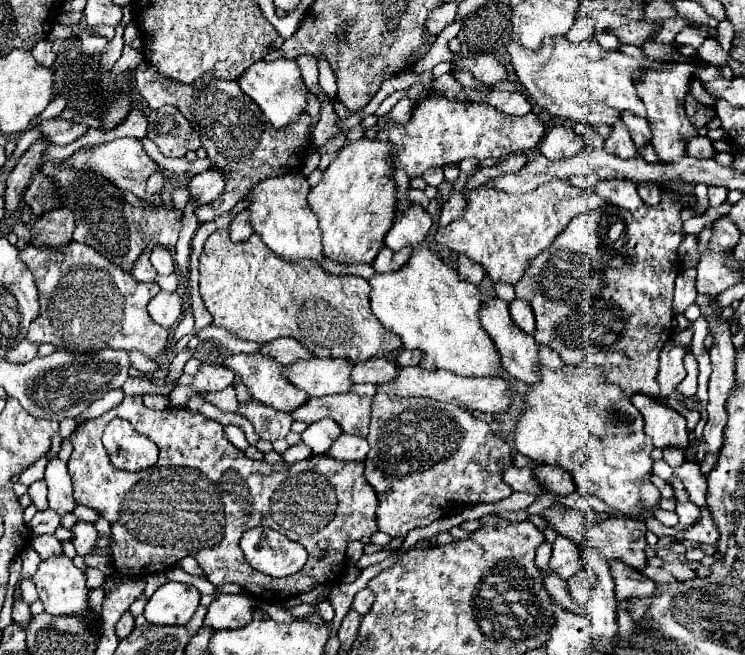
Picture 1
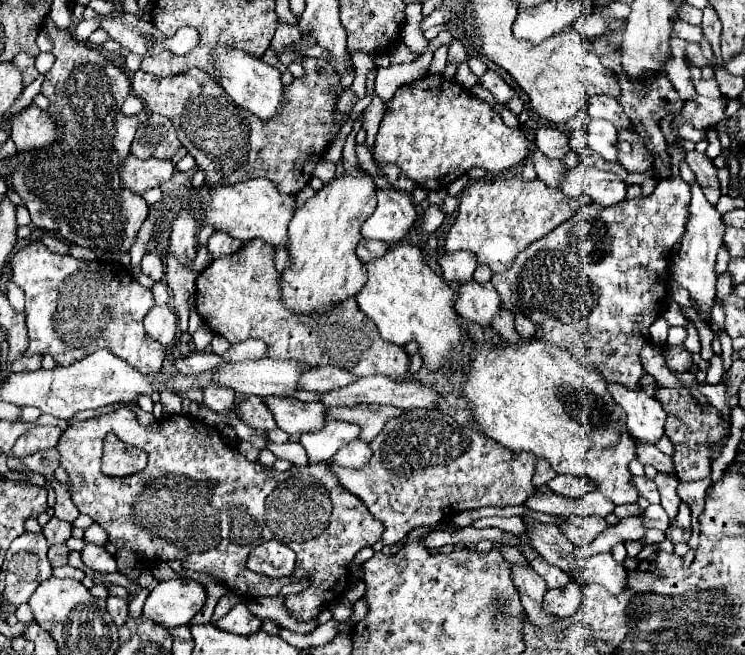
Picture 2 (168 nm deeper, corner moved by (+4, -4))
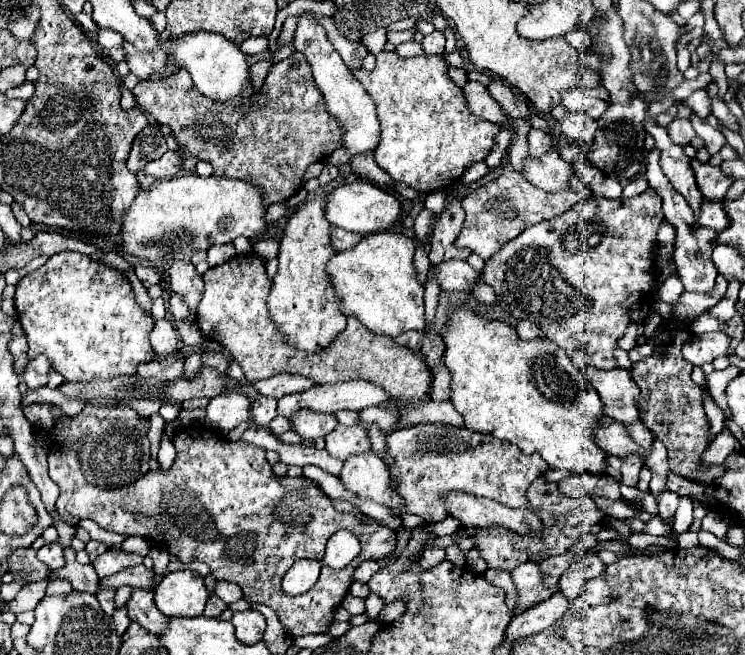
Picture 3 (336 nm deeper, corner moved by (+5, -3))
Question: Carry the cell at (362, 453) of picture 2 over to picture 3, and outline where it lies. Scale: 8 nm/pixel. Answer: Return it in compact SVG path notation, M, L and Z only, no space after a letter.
M364 452L364 456L346 460L340 472L340 480L344 488L360 498L378 502L386 508L392 508L394 512L402 512L404 508L402 496L392 490L388 466L374 452Z

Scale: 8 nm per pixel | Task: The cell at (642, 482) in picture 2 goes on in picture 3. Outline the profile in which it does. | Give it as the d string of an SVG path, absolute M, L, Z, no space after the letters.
M632 454L630 458L624 456L624 458L622 458L622 484L636 488L640 468L642 468L642 462L638 462L638 458L636 458L634 454Z

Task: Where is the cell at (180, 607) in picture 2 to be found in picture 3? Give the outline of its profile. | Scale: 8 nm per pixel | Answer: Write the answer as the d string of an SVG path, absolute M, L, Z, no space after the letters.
M192 570L170 572L154 594L156 606L166 616L200 616L210 598L204 578Z

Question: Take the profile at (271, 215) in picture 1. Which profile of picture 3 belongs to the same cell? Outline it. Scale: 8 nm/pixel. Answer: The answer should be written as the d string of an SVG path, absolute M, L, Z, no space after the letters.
M198 174L154 180L148 190L138 190L132 206L120 220L122 246L130 256L148 262L148 266L154 266L166 278L172 260L190 260L192 252L228 244L238 236L258 238L266 230L264 212L262 190L242 180L202 178Z

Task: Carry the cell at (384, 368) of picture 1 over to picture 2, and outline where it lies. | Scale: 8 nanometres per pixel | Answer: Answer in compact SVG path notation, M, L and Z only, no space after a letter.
M319 367L319 369L313 369L313 371L303 373L303 377L299 381L299 387L305 389L305 391L321 391L321 393L327 393L327 391L341 389L345 385L351 385L357 379L359 377L355 377L353 373L343 371L343 369L337 369L337 367Z

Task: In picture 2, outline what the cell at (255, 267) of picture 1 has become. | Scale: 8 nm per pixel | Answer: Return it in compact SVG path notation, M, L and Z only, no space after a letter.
M251 239L237 253L223 255L215 259L199 277L197 277L197 293L195 307L199 315L207 321L207 325L217 333L229 339L231 343L241 343L245 339L263 339L271 345L269 357L273 359L297 359L311 367L333 365L345 371L353 371L357 377L385 373L393 379L403 379L409 369L409 357L401 345L387 343L379 337L375 323L359 311L355 297L349 297L335 305L333 309L325 309L323 313L293 313L283 305L281 299L281 273L275 269L275 249L265 241Z

